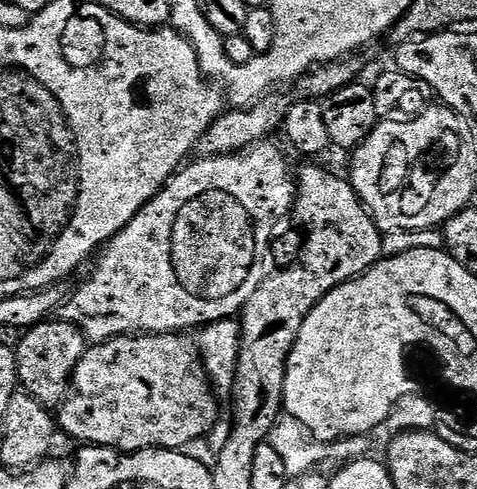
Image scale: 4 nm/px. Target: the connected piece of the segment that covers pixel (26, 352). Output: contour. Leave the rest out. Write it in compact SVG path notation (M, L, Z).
M58 317L29 328L16 348L21 390L36 397L36 401L40 401L45 407L57 408L71 390L72 376L87 346L88 340L82 330L75 323L64 323Z

